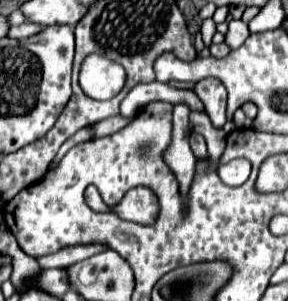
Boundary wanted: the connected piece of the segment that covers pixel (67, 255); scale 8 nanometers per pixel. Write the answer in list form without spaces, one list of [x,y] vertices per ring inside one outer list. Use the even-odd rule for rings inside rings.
[[[74,245],[74,247],[66,247],[66,249],[60,249],[58,253],[52,253],[52,255],[46,255],[46,257],[40,257],[38,263],[42,267],[68,267],[76,261],[82,261],[86,257],[92,257],[94,253],[100,253],[104,247],[100,245]]]

